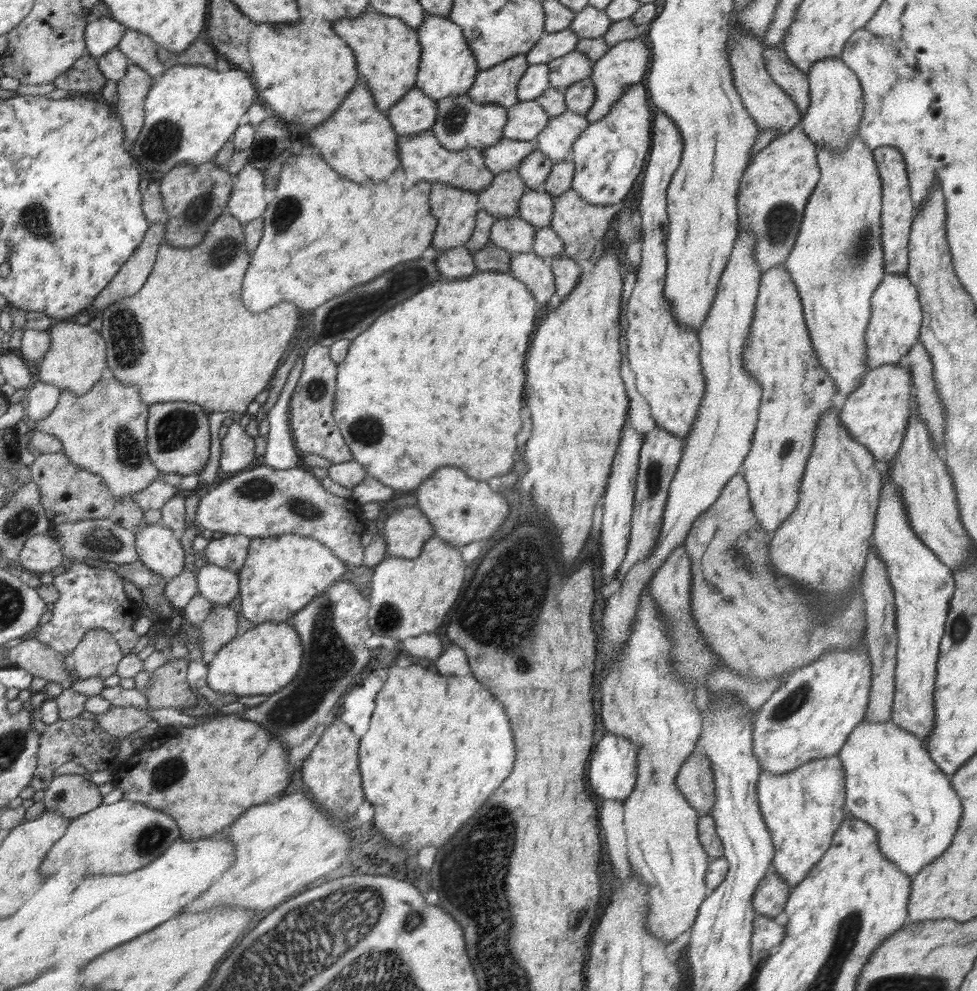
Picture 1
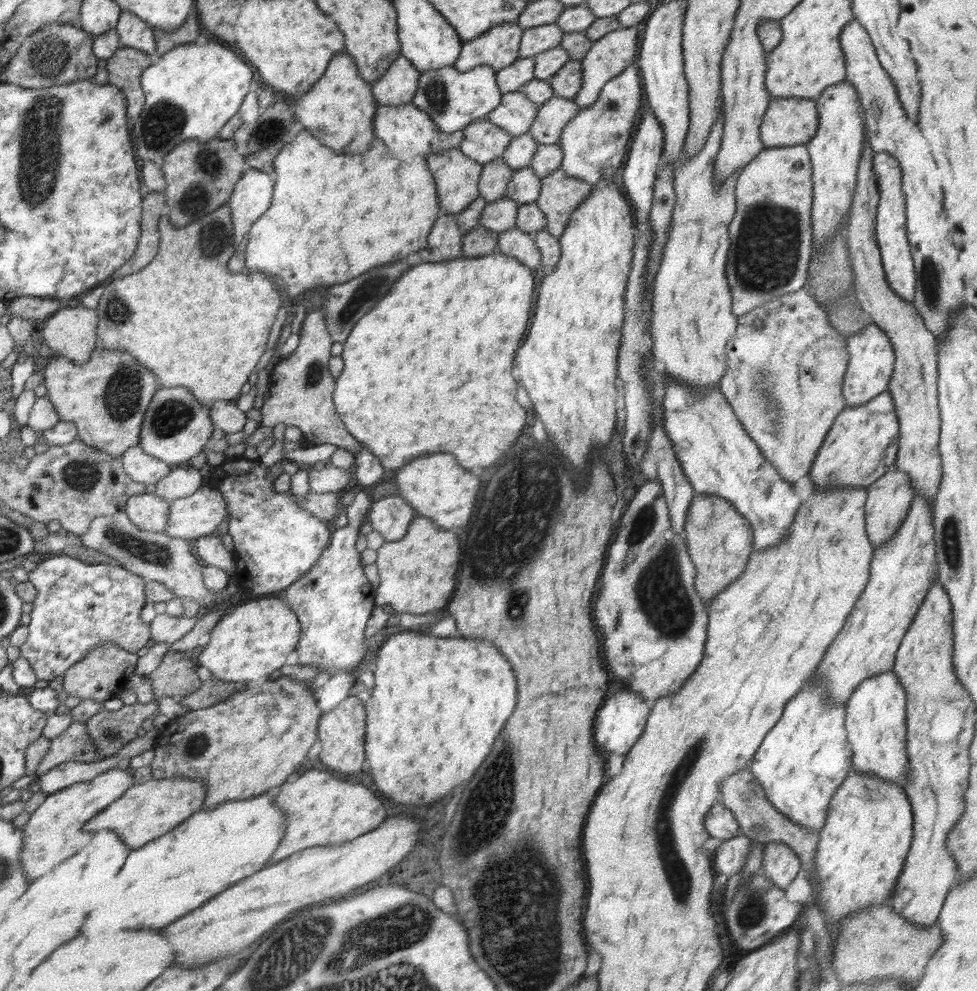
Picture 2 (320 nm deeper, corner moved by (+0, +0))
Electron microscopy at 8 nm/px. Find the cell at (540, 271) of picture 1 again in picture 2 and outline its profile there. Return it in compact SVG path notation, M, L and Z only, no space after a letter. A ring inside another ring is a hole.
M516 227L499 232L497 246L497 252L504 254L504 256L510 256L510 258L516 258L528 268L536 270L542 262L542 256L536 247L534 235Z

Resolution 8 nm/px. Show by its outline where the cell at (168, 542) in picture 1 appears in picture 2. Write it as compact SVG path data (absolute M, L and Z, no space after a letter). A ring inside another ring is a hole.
M151 493L131 496L125 504L125 513L138 528L164 532L169 522L170 502Z

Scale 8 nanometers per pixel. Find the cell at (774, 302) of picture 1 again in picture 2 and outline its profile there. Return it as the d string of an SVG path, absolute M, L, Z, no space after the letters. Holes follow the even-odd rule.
M806 287L796 292L787 294L771 300L764 306L758 306L752 312L737 318L737 327L726 345L727 371L720 378L719 391L724 395L728 404L733 408L735 416L742 421L742 426L758 445L762 454L770 464L776 467L780 476L789 483L794 484L802 476L809 474L810 467L816 458L818 449L826 438L834 419L845 409L846 404L841 390L844 383L844 375L848 366L849 352L847 349L847 338L829 325L828 318L820 305L816 302L814 295Z

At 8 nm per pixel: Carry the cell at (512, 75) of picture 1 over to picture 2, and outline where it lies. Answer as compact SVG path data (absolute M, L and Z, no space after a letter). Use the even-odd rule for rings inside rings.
M505 22L492 27L484 35L464 42L454 66L462 72L484 65L494 70L509 67L520 56L523 34L524 29L517 23Z

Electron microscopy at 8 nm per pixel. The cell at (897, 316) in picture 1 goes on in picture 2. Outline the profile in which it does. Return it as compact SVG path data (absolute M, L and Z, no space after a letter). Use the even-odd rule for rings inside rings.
M872 322L847 338L847 349L849 361L841 393L847 406L862 406L887 390L894 372L895 352L886 333Z

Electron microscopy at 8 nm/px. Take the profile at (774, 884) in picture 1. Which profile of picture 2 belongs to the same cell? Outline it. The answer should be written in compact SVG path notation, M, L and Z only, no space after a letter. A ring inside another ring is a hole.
M768 842L763 850L762 873L778 888L786 890L800 872L802 863L797 854L783 842Z

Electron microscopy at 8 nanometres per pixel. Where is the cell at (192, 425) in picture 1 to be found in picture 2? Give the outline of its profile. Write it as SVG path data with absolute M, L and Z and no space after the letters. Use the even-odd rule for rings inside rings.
M160 388L146 409L139 445L146 454L163 460L173 467L180 466L180 462L186 462L192 456L200 454L202 446L212 436L214 428L210 417L208 406L204 408L188 388Z

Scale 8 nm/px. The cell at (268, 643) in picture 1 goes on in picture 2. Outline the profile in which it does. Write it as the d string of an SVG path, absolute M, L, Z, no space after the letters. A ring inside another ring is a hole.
M278 596L256 597L256 600L237 606L229 614L223 615L211 630L210 641L198 657L198 667L207 668L212 672L213 678L226 682L260 682L260 678L266 678L284 666L288 654L296 648L296 642L300 642L301 623L296 620L296 615L286 600Z

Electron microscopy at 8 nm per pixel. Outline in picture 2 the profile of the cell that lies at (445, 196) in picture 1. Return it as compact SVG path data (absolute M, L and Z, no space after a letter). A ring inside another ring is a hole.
M454 147L429 154L430 172L437 180L437 192L446 214L456 216L478 198L478 178L484 170L478 161Z

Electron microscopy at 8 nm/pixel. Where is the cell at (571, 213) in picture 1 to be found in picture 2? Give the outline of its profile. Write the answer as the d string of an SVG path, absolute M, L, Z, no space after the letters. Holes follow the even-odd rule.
M561 168L541 178L540 194L535 203L545 214L545 229L558 239L571 214L592 190L594 184L570 176Z

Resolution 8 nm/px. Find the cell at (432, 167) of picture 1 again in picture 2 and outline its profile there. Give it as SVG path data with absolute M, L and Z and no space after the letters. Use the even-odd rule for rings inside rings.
M412 102L378 107L376 118L373 120L373 128L376 130L376 138L384 141L386 148L390 148L390 152L398 156L398 160L406 160L407 163L412 162L412 159L418 155L428 158L429 154L460 147L465 139L465 136L454 138L451 133L442 132L429 113L419 109Z

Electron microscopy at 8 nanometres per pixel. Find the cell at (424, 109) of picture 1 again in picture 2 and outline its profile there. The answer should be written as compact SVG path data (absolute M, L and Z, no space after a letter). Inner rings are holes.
M398 56L388 71L374 83L374 96L378 104L401 105L410 103L415 97L415 89L421 71L416 70L404 56Z

